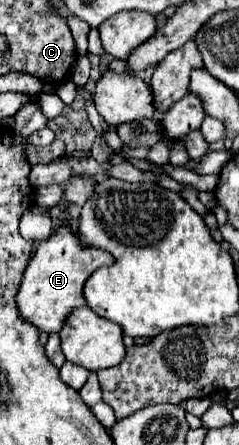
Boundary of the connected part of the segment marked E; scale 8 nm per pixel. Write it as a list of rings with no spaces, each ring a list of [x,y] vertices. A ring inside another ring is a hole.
[[[61,226],[49,240],[39,244],[25,270],[21,288],[17,292],[17,308],[21,318],[47,334],[59,332],[67,316],[75,308],[81,308],[85,304],[83,298],[85,280],[99,266],[109,266],[109,264],[113,264],[113,256],[109,252],[97,248],[83,248],[79,244],[77,234],[71,232],[67,226]]]

